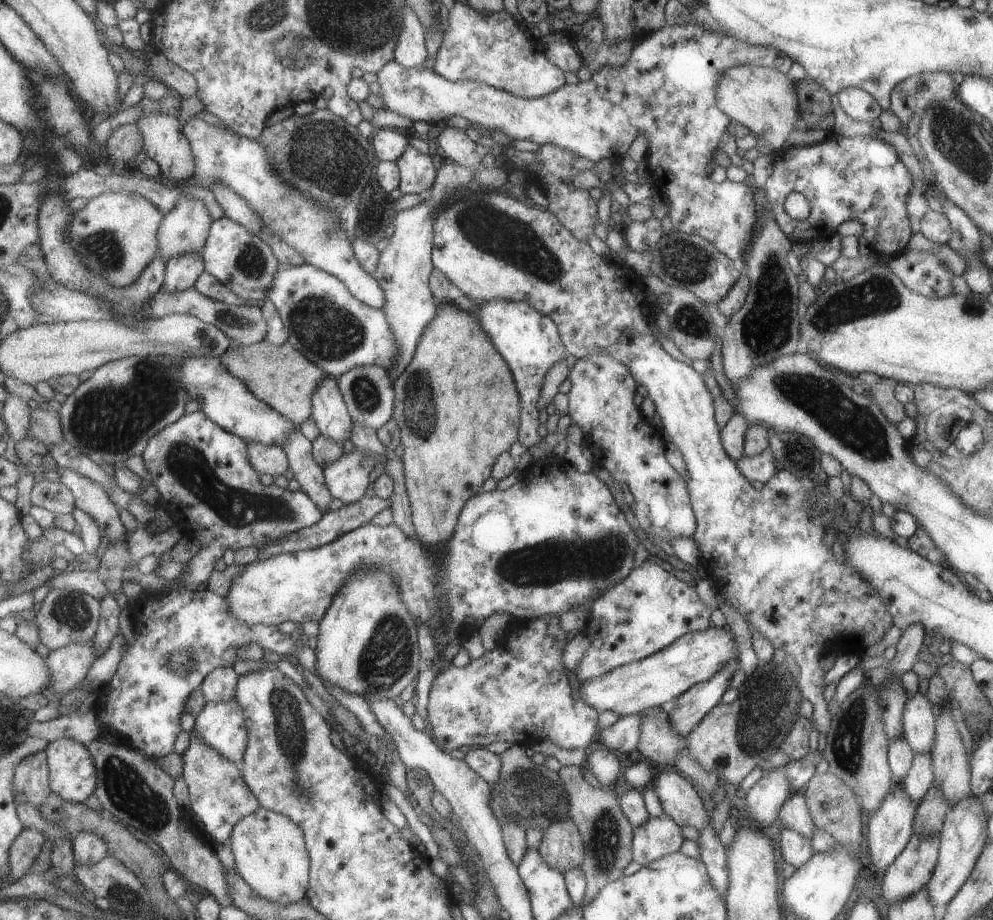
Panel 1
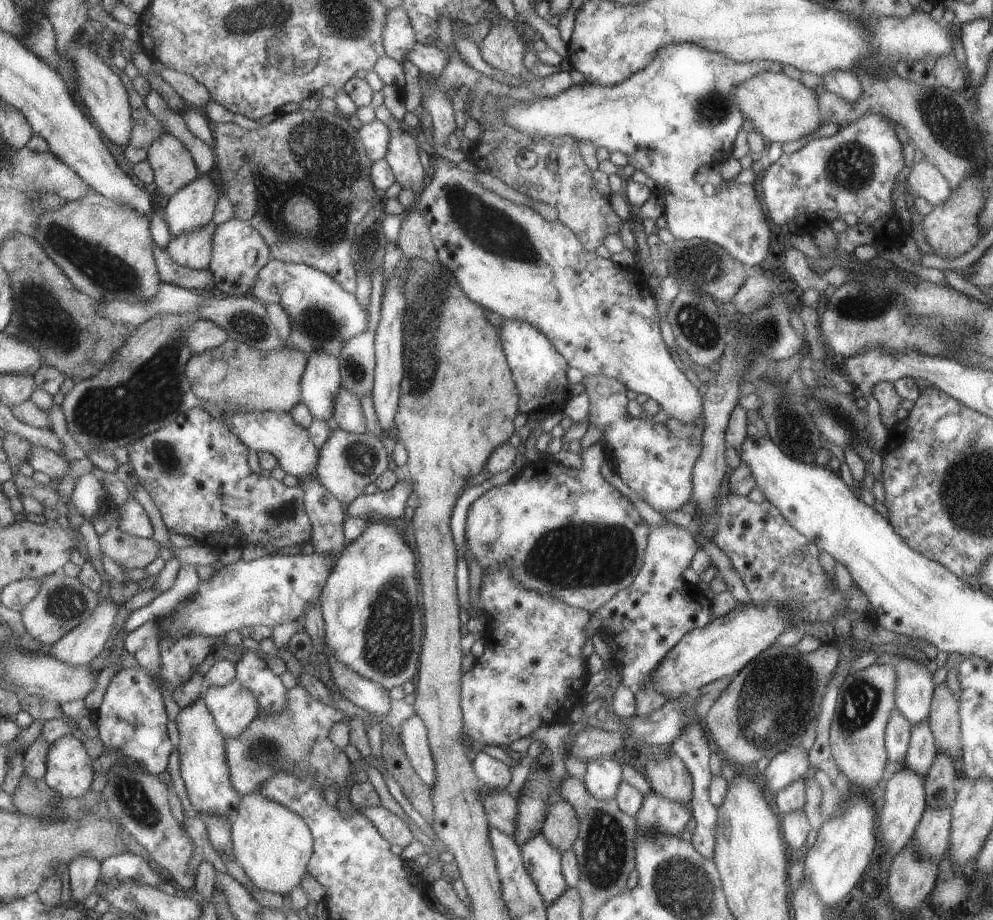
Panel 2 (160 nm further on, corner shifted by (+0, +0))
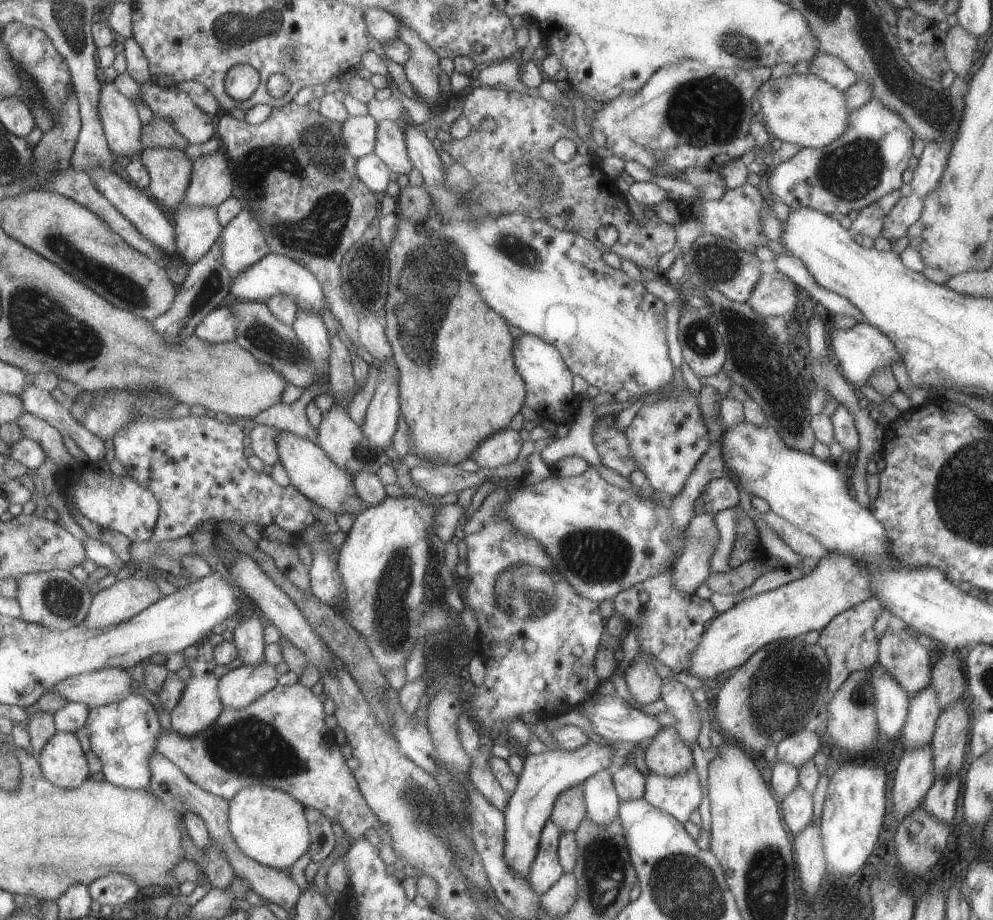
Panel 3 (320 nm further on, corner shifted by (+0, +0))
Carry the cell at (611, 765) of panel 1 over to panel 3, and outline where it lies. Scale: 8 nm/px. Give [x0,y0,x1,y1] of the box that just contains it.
[583,768,618,825]

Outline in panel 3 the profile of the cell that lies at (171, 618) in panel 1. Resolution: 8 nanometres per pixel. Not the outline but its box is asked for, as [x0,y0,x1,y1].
[86,690,162,788]

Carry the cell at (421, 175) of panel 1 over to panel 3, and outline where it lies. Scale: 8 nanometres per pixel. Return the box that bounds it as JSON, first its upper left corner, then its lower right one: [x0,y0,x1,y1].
[373,119,412,175]

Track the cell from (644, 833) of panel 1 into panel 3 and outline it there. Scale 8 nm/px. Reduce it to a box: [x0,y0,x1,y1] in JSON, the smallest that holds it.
[642,765,703,824]

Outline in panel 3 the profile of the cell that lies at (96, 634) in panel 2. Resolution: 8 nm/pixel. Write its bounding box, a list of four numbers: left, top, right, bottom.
[83,576,166,629]

